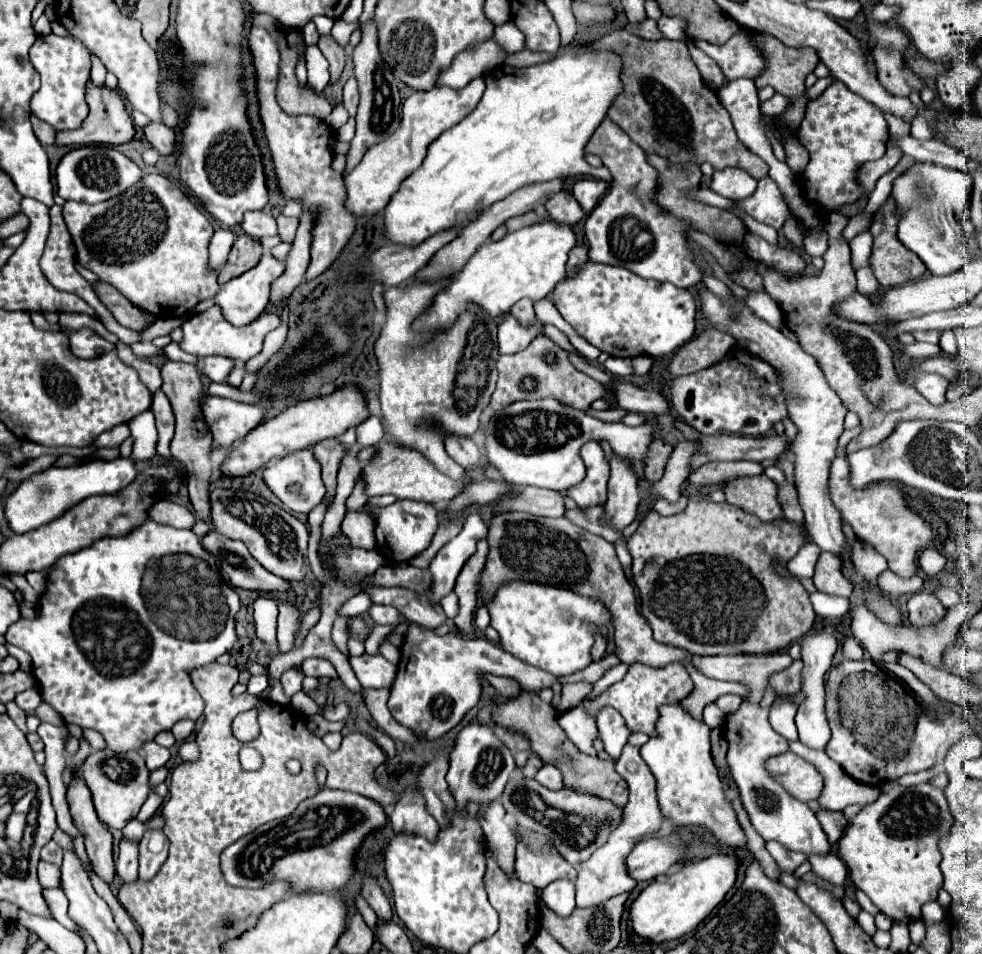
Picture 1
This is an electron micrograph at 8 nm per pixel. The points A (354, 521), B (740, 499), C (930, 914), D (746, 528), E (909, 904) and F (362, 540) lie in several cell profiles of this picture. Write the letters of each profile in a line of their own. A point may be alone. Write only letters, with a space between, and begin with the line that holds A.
A F
B
C
D
E

